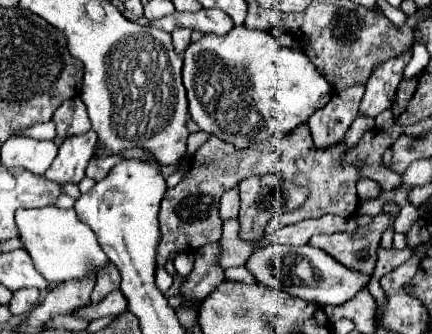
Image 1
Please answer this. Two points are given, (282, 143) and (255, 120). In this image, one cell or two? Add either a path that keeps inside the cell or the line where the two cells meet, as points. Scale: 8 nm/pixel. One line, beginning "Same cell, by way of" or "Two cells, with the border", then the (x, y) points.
Two cells, with the border (221, 140), (234, 144), (237, 148), (245, 149), (252, 141), (263, 141), (278, 133), (289, 133), (299, 124), (308, 123)

